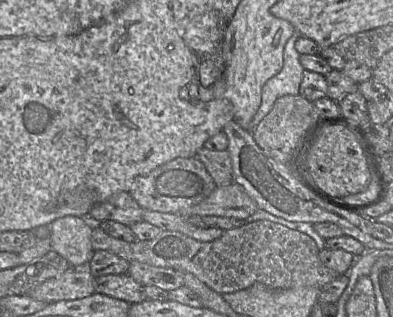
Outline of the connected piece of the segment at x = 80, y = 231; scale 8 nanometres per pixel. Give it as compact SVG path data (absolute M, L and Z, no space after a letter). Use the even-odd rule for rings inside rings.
M67 215L49 224L51 249L66 259L72 268L84 268L93 257L92 231L93 223L84 217Z

